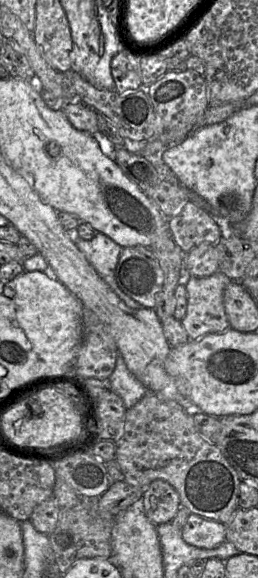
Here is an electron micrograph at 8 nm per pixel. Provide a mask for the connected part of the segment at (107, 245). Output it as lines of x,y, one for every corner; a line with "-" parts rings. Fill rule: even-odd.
98,232
91,240
83,240
78,237
75,244
112,291
128,307
132,309
142,308
138,302
126,295
116,282
115,269
122,252
121,246

